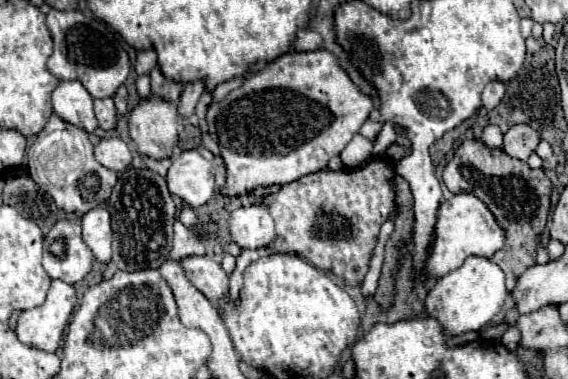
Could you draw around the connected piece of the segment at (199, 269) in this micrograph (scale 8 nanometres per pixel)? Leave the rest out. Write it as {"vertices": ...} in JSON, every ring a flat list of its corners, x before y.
{"vertices":[[186,256,180,260,186,278,210,300,220,302,228,292,228,274,210,256]]}

